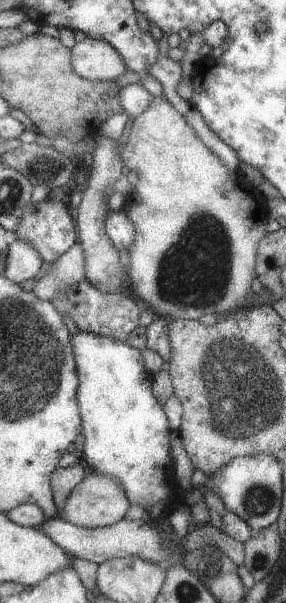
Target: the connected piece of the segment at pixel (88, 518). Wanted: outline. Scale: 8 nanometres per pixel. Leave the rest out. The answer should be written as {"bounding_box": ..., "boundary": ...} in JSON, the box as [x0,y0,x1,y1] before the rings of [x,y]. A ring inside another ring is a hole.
{"bounding_box":[58,470,130,529],"boundary":[[[90,470],[87,477],[74,488],[66,504],[60,507],[58,516],[69,523],[95,529],[113,525],[124,519],[130,505],[129,496],[118,477]]]}

